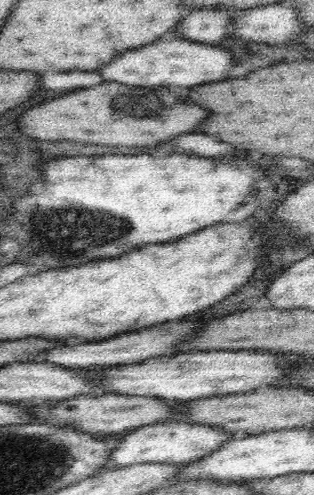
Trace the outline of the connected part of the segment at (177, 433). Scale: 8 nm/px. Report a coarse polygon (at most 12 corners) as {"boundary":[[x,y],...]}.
{"boundary":[[158,422],[124,435],[100,470],[181,464],[232,439],[222,428]]}

